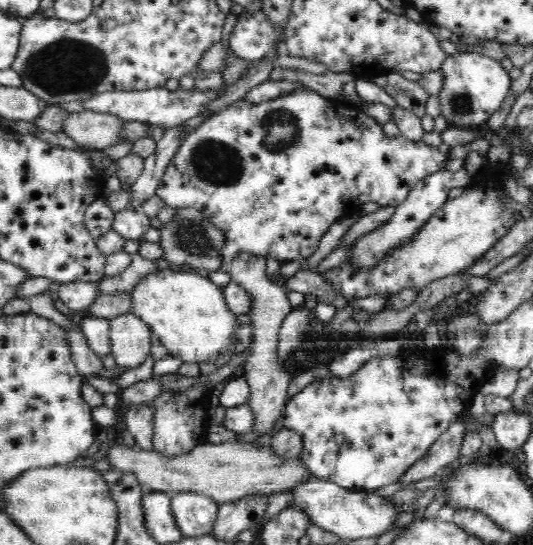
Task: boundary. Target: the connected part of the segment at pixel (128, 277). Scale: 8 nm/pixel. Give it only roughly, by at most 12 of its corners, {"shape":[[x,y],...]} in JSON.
{"shape":[[132,255],[131,264],[98,280],[100,292],[127,292],[150,272],[155,261]]}

